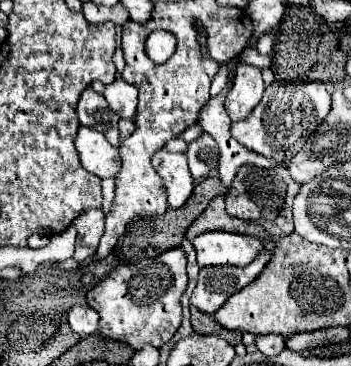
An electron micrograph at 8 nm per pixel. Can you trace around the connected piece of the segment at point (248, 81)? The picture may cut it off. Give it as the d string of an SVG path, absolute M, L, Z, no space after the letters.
M237 65L233 85L225 99L225 111L231 121L245 119L255 105L261 101L265 91L265 83L261 79L261 71L251 65Z

